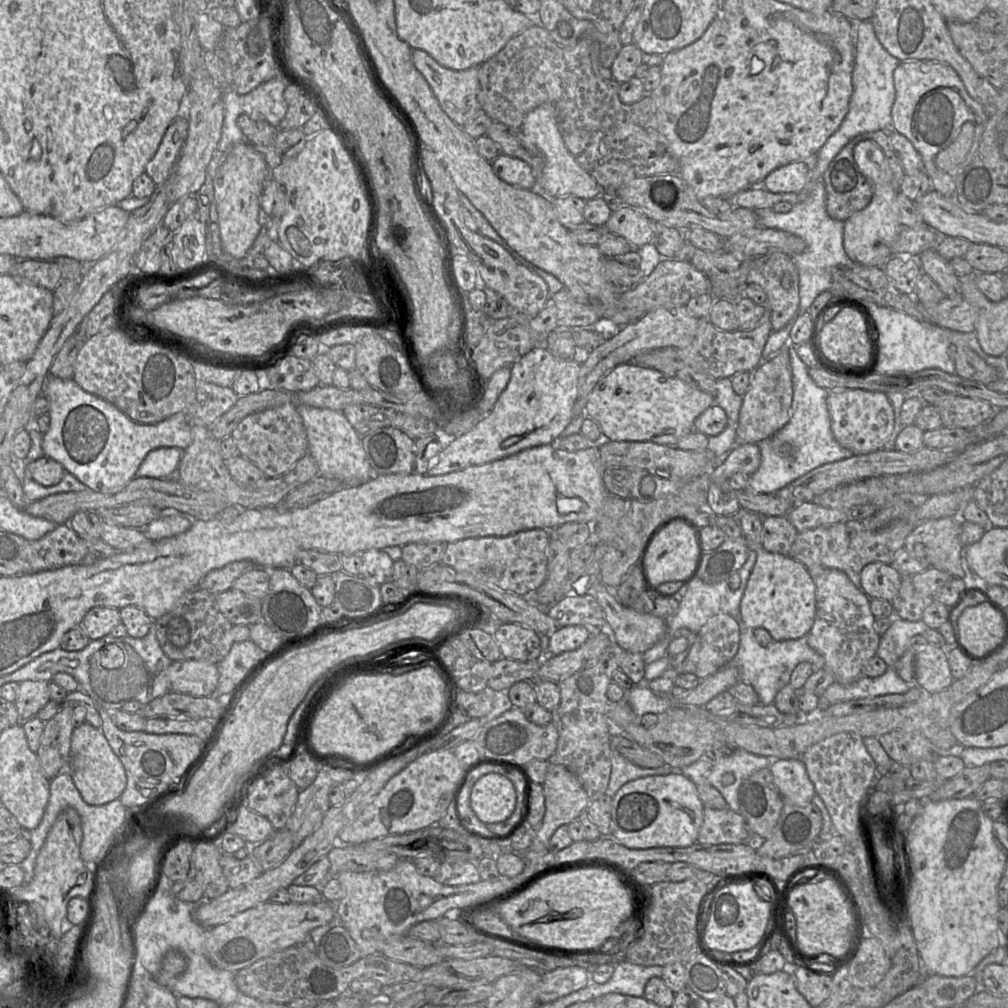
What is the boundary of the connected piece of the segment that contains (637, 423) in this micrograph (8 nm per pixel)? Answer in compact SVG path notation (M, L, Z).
M626 363L610 370L598 381L588 397L584 412L599 425L603 440L647 441L675 446L683 436L694 430L695 420L714 403L713 395L679 378L667 376L653 368Z

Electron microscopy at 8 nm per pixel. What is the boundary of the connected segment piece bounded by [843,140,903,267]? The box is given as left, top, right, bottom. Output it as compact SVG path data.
M865 140L857 144L854 149L854 160L871 183L873 196L866 208L854 213L845 221L843 247L847 256L857 264L884 267L893 256L892 245L903 228L895 212L895 199L899 191L894 187L892 172L882 149L876 142Z

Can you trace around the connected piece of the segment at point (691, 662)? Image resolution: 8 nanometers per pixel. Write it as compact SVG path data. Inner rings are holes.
M720 613L708 619L697 632L679 673L692 673L700 680L729 664L740 646L740 629L730 615Z

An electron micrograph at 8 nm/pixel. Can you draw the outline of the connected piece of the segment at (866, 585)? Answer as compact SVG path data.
M884 562L867 564L861 572L861 590L870 598L881 598L892 602L898 595L902 574Z

